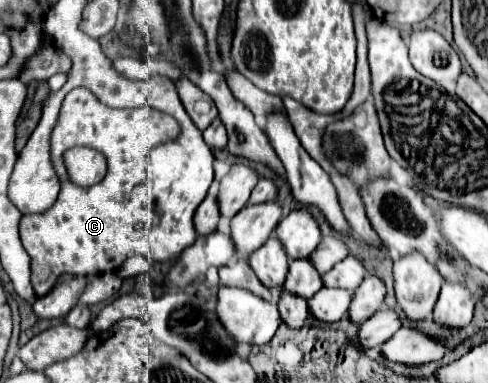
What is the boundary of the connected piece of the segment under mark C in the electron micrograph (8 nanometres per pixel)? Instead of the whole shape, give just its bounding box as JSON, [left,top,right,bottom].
[19,87,177,305]

